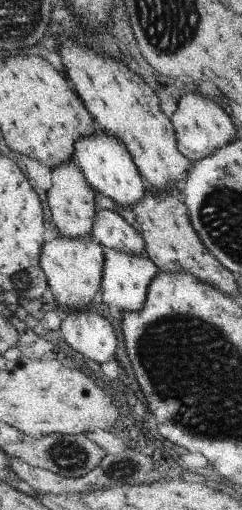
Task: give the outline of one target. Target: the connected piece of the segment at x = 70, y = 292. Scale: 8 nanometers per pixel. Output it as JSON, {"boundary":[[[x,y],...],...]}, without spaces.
{"boundary":[[[56,235],[49,242],[42,242],[38,264],[45,274],[46,285],[52,296],[65,311],[85,310],[100,287],[103,265],[103,247],[89,236],[67,238]]]}

